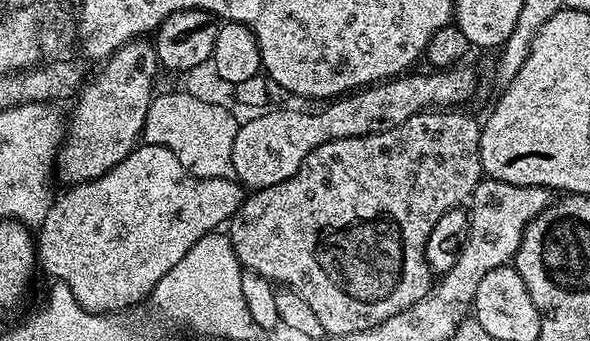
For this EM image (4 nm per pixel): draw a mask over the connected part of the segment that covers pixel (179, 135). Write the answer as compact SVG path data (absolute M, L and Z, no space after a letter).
M164 92L153 95L142 133L145 144L157 144L170 150L187 172L202 179L231 177L232 151L238 120L228 108L199 100L188 92Z

